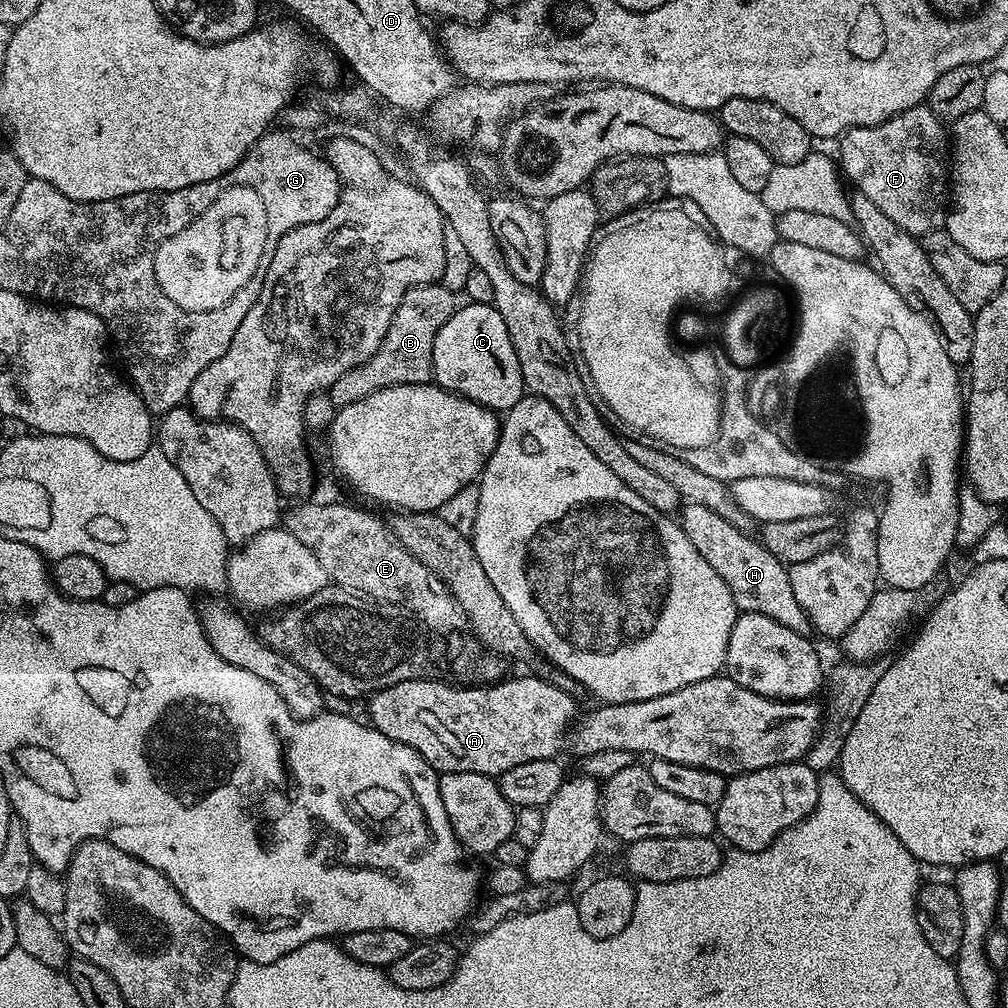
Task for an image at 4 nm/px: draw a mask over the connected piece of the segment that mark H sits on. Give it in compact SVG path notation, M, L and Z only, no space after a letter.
M684 504L678 523L684 529L686 538L694 542L694 550L698 550L698 554L714 566L714 574L726 582L740 612L766 614L766 618L774 618L774 622L782 622L782 626L803 636L813 631L806 610L802 610L802 606L798 606L798 598L794 598L788 568L778 562L778 558L774 558L774 554L770 554L770 550L766 550L755 535L738 530L726 522L726 518L714 514L714 510L706 510L706 506L697 504Z

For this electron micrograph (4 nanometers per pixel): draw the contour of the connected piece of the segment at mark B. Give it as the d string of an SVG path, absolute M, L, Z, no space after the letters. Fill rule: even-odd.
M440 282L419 284L405 294L390 322L390 330L386 330L382 346L378 346L376 353L365 364L359 364L354 370L346 370L346 374L332 384L330 395L337 406L358 402L391 384L433 383L434 338L438 338L438 330L442 330L458 307L455 294L444 286Z

